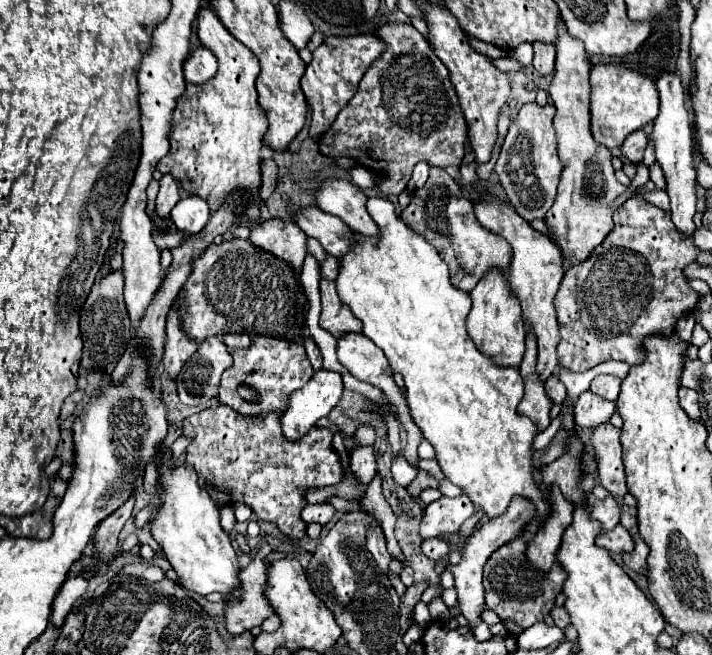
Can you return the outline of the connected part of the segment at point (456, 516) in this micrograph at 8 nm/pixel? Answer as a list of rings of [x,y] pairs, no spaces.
[[[466,494],[455,498],[439,498],[425,508],[421,522],[421,538],[451,534],[461,528],[461,524],[472,516],[475,506]]]

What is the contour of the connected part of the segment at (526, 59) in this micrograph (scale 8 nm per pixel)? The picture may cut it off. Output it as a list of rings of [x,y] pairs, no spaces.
[[[521,44],[521,46],[517,46],[515,50],[511,50],[509,56],[529,68],[529,66],[533,64],[533,46],[531,46],[531,44]]]

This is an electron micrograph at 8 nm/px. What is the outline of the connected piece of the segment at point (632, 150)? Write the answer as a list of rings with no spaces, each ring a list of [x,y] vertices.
[[[637,130],[633,134],[629,134],[621,146],[623,150],[623,156],[633,162],[633,164],[639,164],[643,162],[643,152],[645,152],[645,146],[647,146],[647,134],[643,130]]]

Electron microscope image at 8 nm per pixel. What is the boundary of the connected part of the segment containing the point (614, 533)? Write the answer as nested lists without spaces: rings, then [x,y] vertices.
[[[619,524],[619,526],[615,526],[613,530],[603,532],[603,534],[597,538],[597,546],[605,548],[605,550],[609,550],[609,552],[615,552],[615,554],[623,554],[623,552],[631,552],[635,544],[633,544],[633,538],[631,538],[629,530]]]

